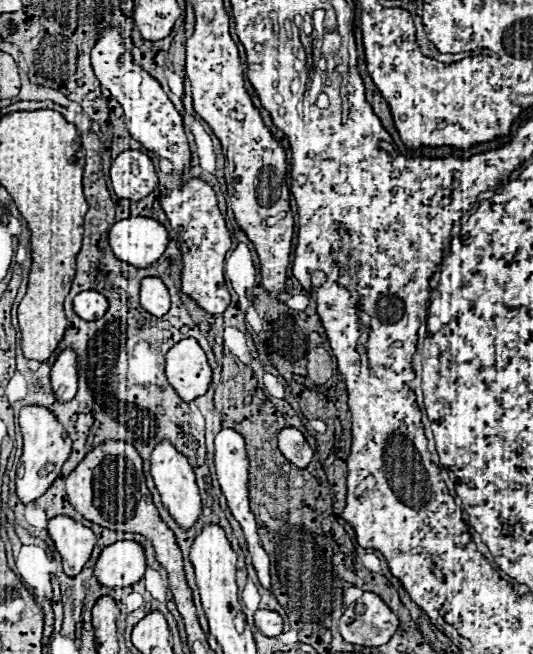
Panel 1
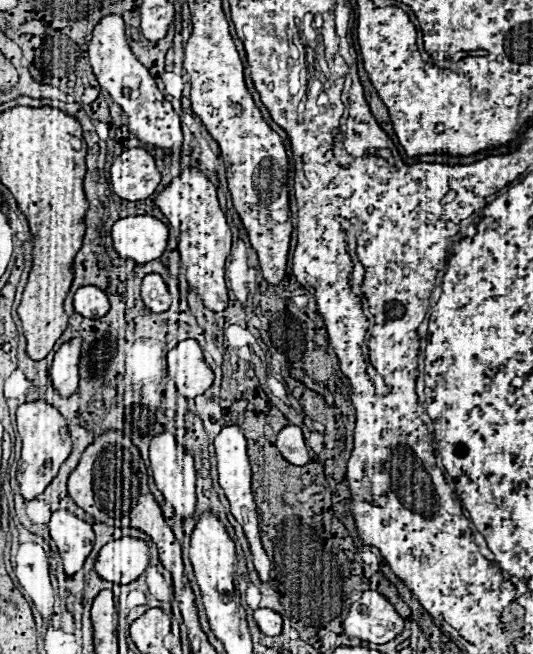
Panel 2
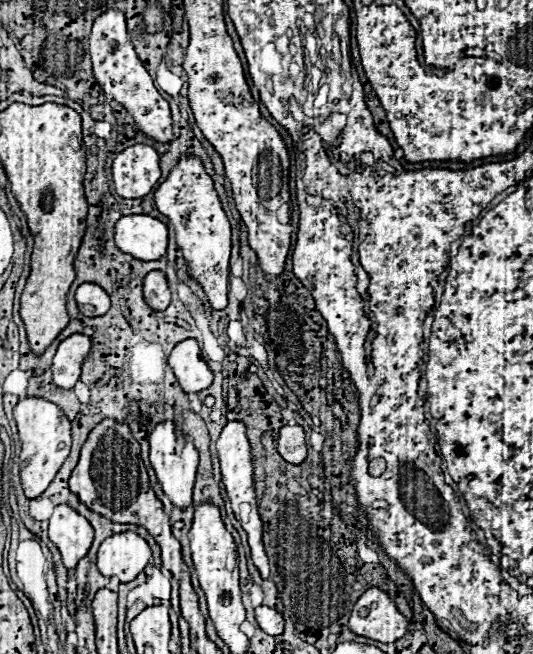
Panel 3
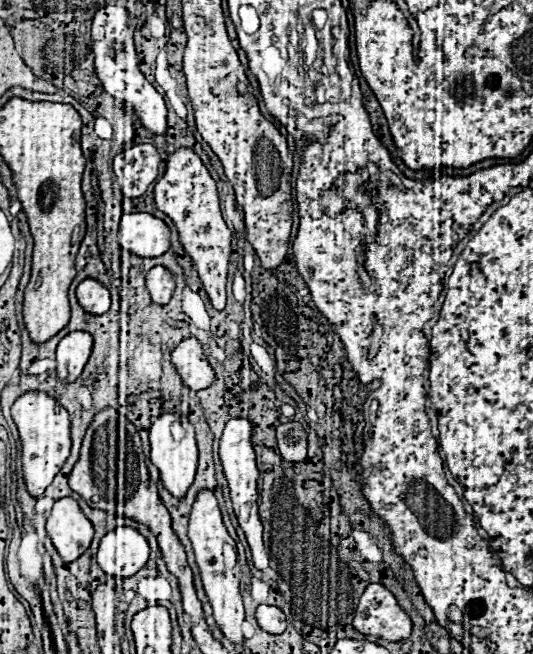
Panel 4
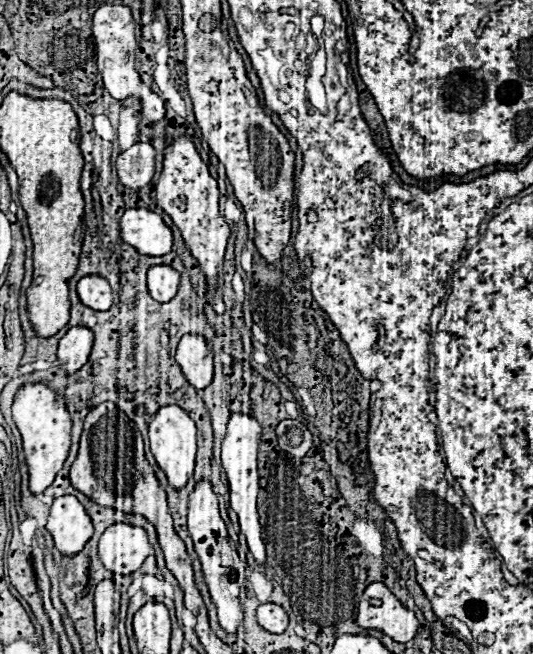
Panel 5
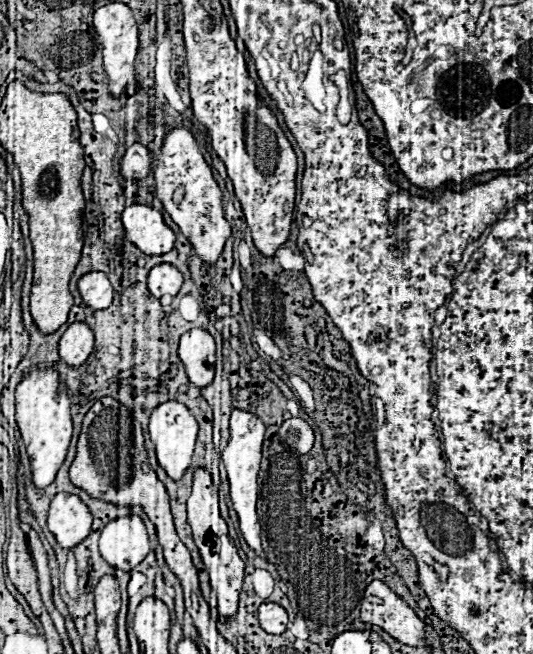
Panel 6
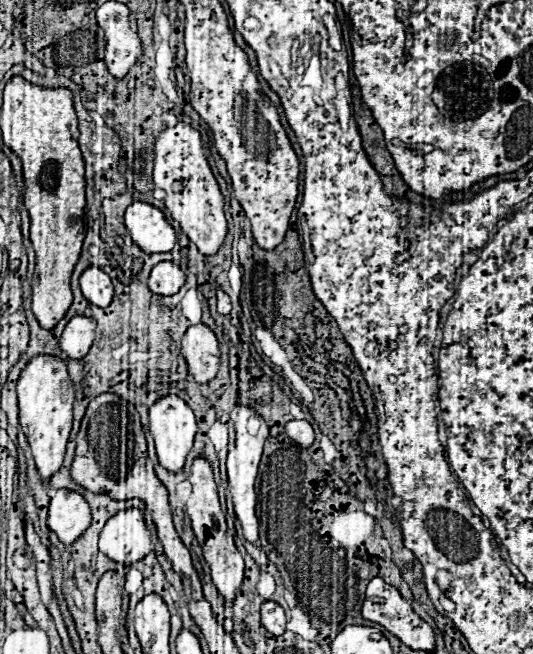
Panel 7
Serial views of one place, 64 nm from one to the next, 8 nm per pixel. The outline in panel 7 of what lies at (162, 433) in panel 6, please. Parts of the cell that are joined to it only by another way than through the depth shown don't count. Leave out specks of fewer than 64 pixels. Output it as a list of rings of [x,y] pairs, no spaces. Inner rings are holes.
[[[162,396],[150,406],[150,434],[156,444],[158,460],[170,472],[178,472],[184,466],[186,454],[192,448],[194,434],[196,434],[196,420],[192,408],[178,396]]]

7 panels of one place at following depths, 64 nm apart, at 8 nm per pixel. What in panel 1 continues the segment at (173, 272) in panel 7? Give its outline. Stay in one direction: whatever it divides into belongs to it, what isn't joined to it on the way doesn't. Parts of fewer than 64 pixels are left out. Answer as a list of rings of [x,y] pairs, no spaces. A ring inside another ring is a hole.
[[[146,276],[142,280],[140,304],[152,316],[164,316],[170,310],[170,294],[164,282],[156,276]]]

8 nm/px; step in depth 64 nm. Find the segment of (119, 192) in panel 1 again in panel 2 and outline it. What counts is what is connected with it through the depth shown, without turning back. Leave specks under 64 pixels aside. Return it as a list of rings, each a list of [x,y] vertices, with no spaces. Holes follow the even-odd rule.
[[[144,148],[124,150],[110,168],[114,192],[130,202],[148,198],[160,184],[156,158]]]

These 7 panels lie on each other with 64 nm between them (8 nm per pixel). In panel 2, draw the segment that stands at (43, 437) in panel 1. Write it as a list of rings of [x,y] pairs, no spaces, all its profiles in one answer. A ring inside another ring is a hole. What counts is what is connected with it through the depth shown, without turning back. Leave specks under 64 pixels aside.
[[[44,400],[20,404],[16,410],[16,426],[22,438],[22,458],[20,458],[20,472],[18,472],[20,494],[26,500],[34,500],[56,478],[58,468],[62,466],[62,462],[68,458],[72,450],[72,440],[62,414]]]

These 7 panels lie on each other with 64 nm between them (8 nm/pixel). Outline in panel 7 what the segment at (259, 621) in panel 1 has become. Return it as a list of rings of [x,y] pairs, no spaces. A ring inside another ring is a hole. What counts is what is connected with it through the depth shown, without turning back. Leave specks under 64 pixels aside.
[[[268,600],[262,604],[260,612],[262,612],[262,624],[270,634],[282,636],[286,632],[286,614],[284,614],[282,606]]]

